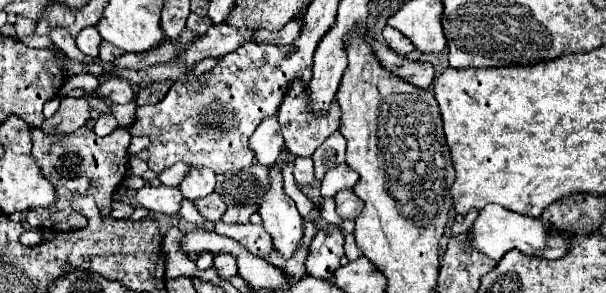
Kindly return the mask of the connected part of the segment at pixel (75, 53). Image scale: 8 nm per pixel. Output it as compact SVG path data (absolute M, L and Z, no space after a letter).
M56 27L56 29L52 29L52 31L50 31L50 35L48 35L48 37L54 41L54 45L56 45L56 47L60 47L60 49L62 49L70 59L74 59L74 61L94 61L94 63L102 63L100 59L84 57L84 53L80 53L80 49L76 49L76 43L74 43L72 35L68 35L68 31L66 31L66 29Z

